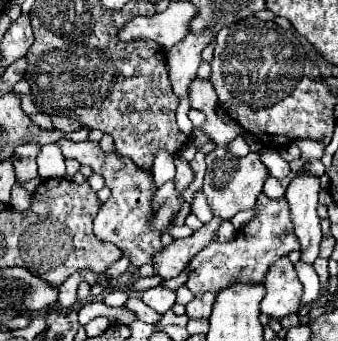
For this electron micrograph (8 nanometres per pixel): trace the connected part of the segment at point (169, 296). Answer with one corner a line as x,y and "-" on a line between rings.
157,285
157,287
151,287
151,289
143,291
141,299
143,299
143,303
149,305
153,311
157,311
157,313
163,315
163,313
169,311
171,305
175,303
175,291
169,291
169,289

